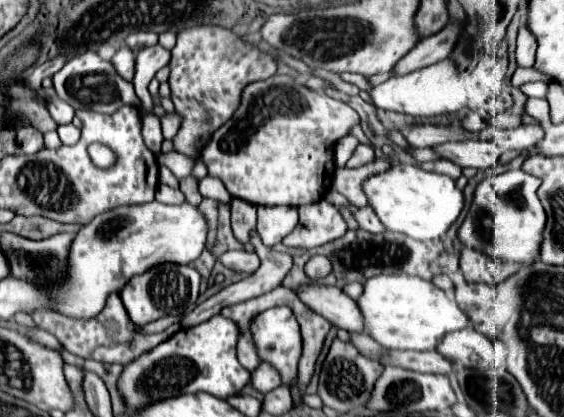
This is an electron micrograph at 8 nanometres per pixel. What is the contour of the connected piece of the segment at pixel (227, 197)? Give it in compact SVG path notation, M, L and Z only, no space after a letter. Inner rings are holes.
M205 176L199 184L199 192L205 196L205 198L213 198L213 200L219 200L219 202L231 202L231 194L225 190L223 182L215 176Z

